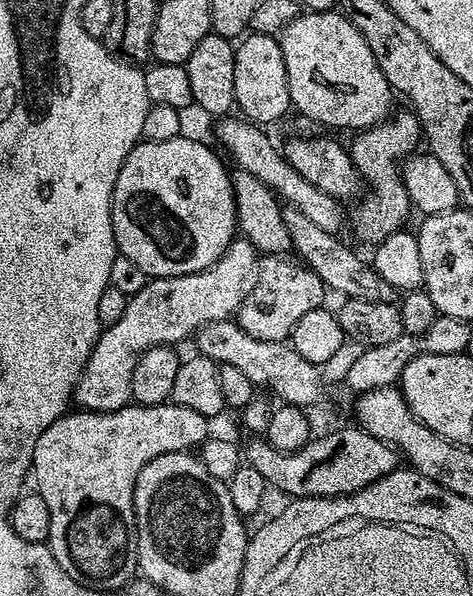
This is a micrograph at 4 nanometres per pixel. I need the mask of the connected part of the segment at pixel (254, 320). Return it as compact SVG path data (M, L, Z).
M265 255L260 258L259 268L257 271L257 281L253 284L253 289L243 299L243 303L238 307L235 314L235 322L247 335L252 339L267 341L282 341L292 338L295 323L307 315L307 311L315 311L326 304L325 296L327 290L325 284L311 271L308 265L300 260L292 259L285 255Z

